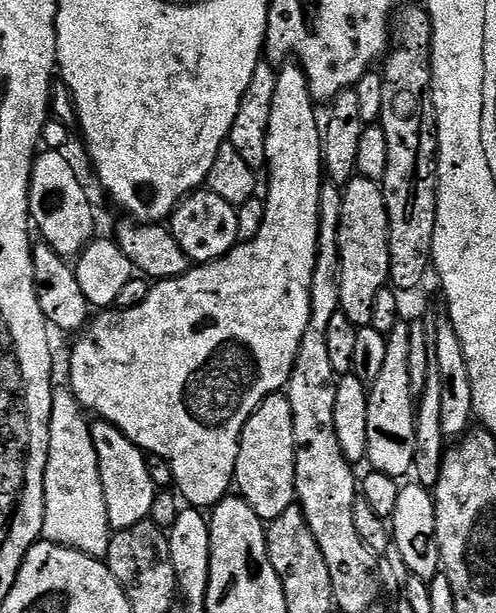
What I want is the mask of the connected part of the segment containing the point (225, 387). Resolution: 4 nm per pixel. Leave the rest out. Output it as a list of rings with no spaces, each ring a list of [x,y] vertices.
[[[291,61],[280,70],[276,77],[267,137],[267,195],[265,194],[265,217],[257,237],[236,243],[234,249],[223,259],[214,263],[192,266],[175,279],[160,279],[151,288],[151,294],[144,303],[126,309],[107,309],[96,314],[86,328],[83,340],[71,351],[71,380],[69,386],[83,410],[98,417],[104,423],[111,423],[129,441],[136,443],[148,456],[163,458],[172,467],[172,477],[177,484],[178,494],[184,504],[195,509],[214,509],[221,500],[228,498],[235,482],[235,466],[239,456],[239,442],[243,436],[249,417],[271,395],[282,392],[291,381],[291,370],[299,356],[307,326],[311,320],[311,286],[313,271],[317,261],[317,241],[319,240],[319,202],[325,182],[323,165],[323,131],[321,119],[315,116],[317,104],[311,96],[311,86],[307,74],[298,62]]]

